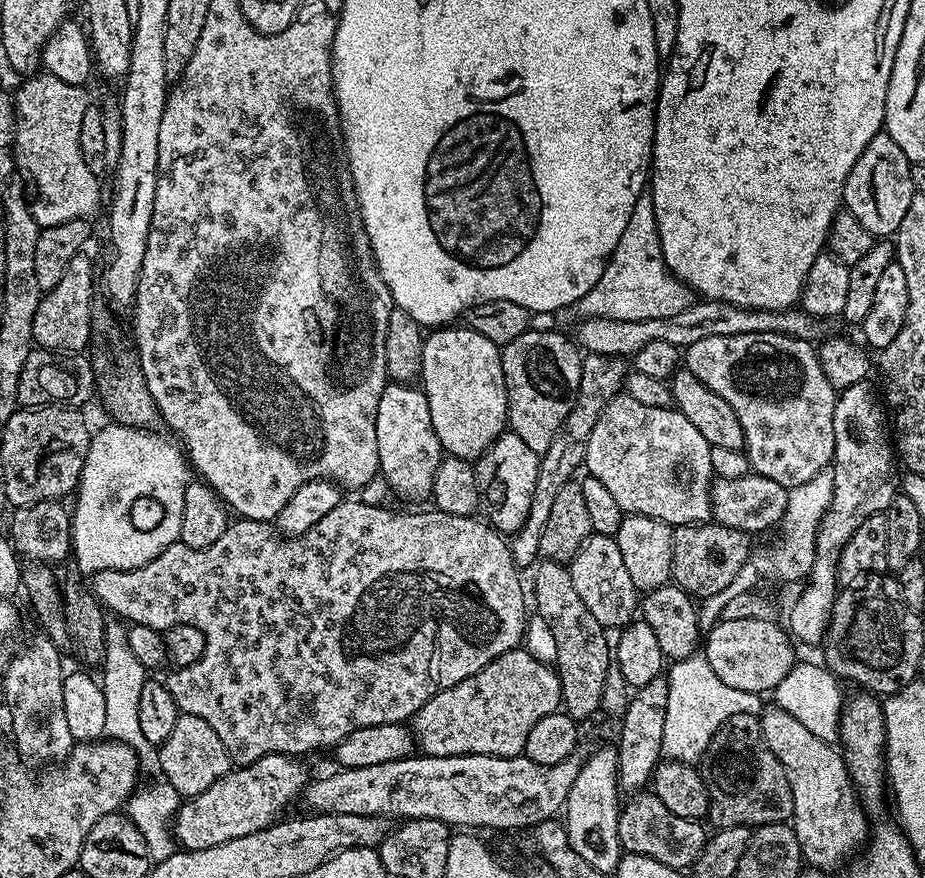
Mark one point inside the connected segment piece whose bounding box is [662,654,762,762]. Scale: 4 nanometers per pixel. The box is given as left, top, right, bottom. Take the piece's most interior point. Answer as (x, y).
(698, 702)

